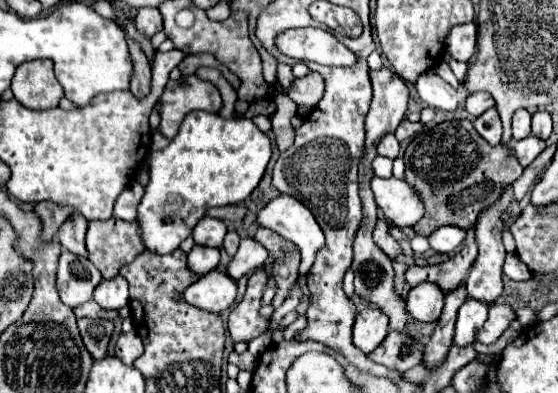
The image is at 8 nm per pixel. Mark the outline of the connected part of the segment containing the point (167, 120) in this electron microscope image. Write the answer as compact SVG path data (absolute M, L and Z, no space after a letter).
M196 75L180 77L178 81L168 81L164 95L160 97L162 103L162 121L160 133L168 139L174 139L182 119L196 109L218 113L222 109L220 91L210 83L202 81Z

